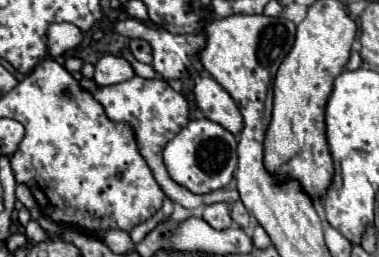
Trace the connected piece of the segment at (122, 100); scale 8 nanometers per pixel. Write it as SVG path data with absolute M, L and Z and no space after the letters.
M134 75L128 81L92 91L92 97L104 107L106 117L110 121L128 123L132 127L140 155L146 159L154 179L158 181L160 189L164 191L164 195L172 203L180 203L186 209L196 209L202 203L212 205L212 203L222 201L222 203L232 205L234 201L238 201L238 191L236 189L218 189L218 191L212 191L212 193L206 193L206 195L196 195L196 193L190 193L188 189L184 189L182 185L178 185L170 179L166 167L162 165L162 149L164 149L164 143L168 143L168 139L172 139L172 135L176 135L182 127L188 125L190 105L186 101L186 97L182 93L174 91L166 81L162 81L162 79L142 79L142 77Z

